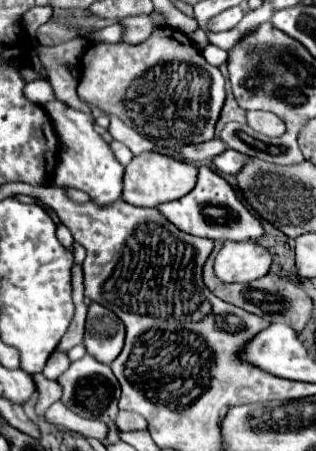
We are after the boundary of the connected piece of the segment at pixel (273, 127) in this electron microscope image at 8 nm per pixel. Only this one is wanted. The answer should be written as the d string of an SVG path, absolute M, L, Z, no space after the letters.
M249 110L247 112L247 124L257 130L257 132L263 132L265 136L277 136L277 134L283 134L285 132L285 124L281 122L281 118L277 118L275 114L271 112L255 112L255 110Z

